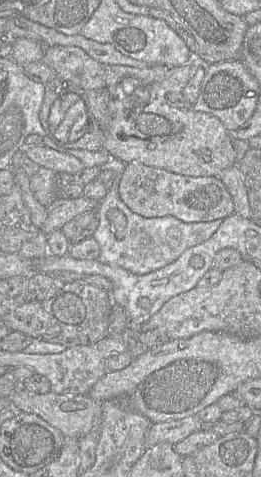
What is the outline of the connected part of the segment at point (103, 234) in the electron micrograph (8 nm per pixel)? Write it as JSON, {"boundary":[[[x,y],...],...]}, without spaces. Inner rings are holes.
{"boundary":[[[111,159],[101,166],[101,170],[109,169],[116,174],[112,187],[96,208],[99,225],[92,237],[99,244],[98,261],[101,263],[121,267],[136,275],[145,275],[174,262],[186,249],[204,243],[221,225],[223,219],[185,223],[172,216],[145,218],[134,213],[119,196],[119,184],[125,165],[118,159]],[[110,209],[118,209],[126,217],[125,235],[122,239],[117,239],[112,232],[112,226],[107,218],[107,212]]]}

